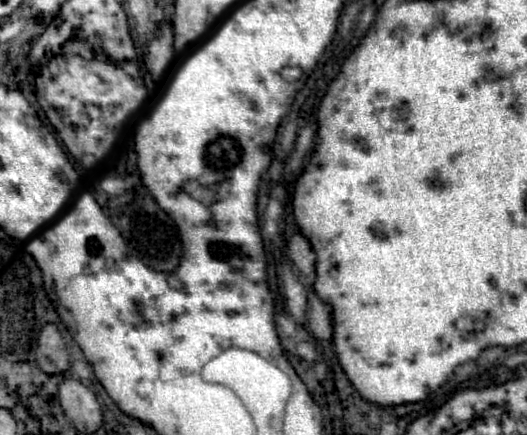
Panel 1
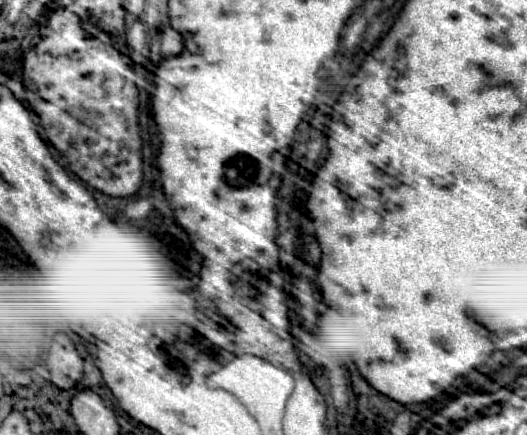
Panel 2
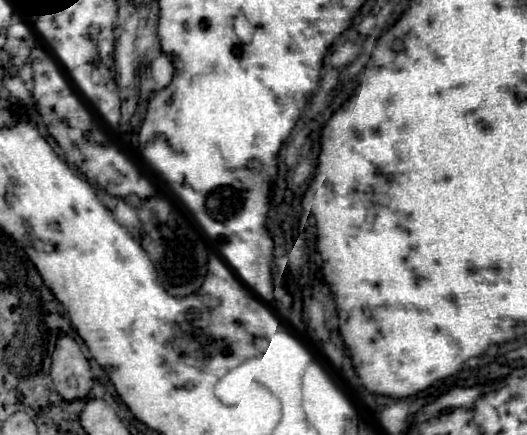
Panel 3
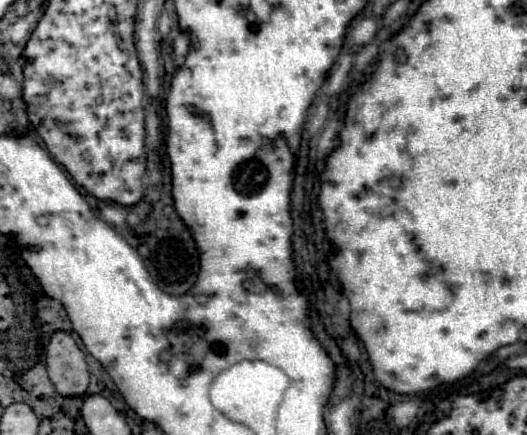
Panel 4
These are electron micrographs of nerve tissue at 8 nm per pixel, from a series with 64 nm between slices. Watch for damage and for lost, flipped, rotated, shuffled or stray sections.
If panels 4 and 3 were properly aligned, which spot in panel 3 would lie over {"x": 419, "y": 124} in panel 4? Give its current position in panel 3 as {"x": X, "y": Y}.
{"x": 415, "y": 118}

